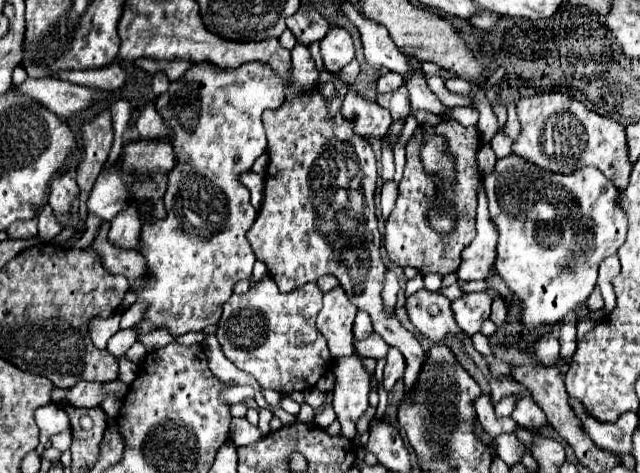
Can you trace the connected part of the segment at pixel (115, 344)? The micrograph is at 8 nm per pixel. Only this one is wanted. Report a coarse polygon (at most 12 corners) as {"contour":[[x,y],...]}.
{"contour":[[136,327],[120,329],[108,351],[122,357],[138,339]]}

